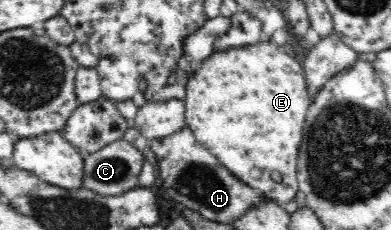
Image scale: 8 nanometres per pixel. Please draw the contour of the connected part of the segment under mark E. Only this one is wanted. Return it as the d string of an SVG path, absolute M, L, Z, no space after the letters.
M260 41L246 48L213 52L202 61L198 71L189 74L184 99L185 121L196 139L240 181L284 205L299 190L296 165L312 100L308 89L302 64L280 44Z

